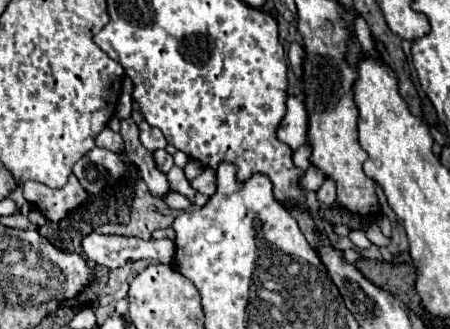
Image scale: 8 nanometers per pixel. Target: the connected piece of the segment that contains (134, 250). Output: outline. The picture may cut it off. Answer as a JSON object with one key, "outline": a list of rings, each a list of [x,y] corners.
{"outline":[[[89,233],[81,241],[83,255],[107,269],[123,267],[135,259],[155,259],[159,263],[171,263],[175,255],[175,243],[169,239],[143,241],[139,237],[125,235],[101,235]]]}

